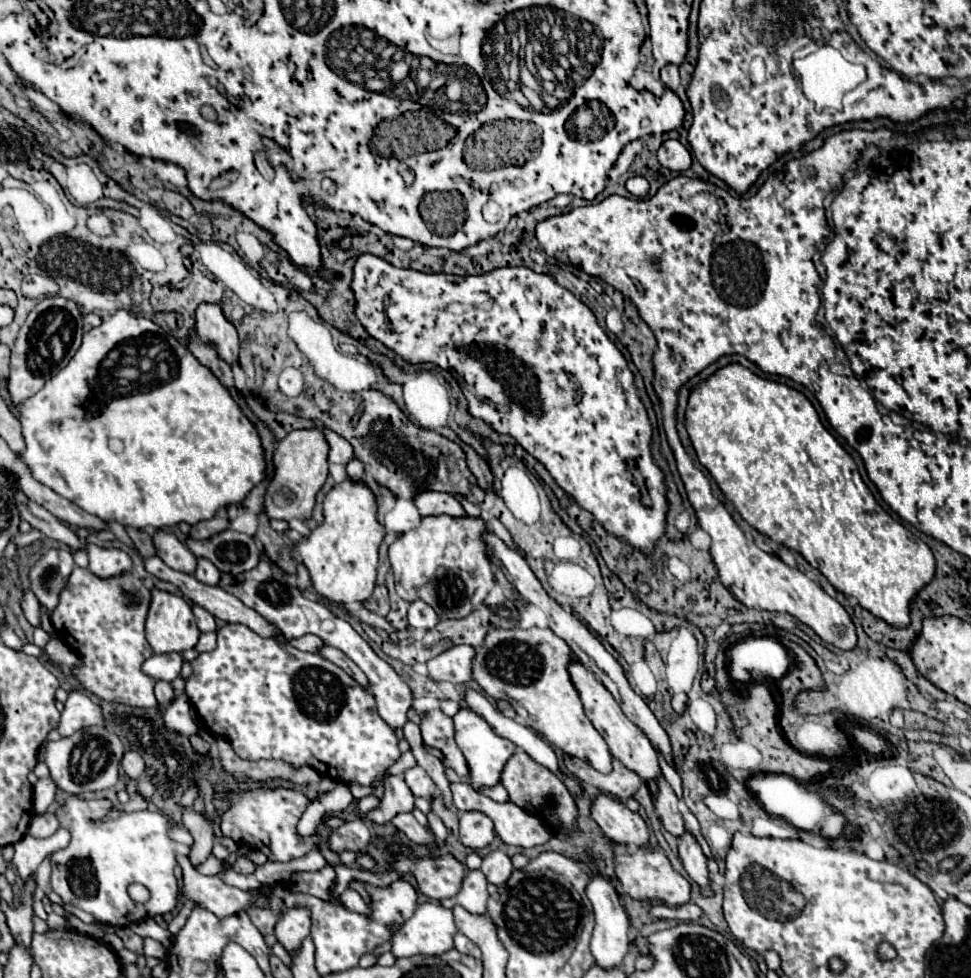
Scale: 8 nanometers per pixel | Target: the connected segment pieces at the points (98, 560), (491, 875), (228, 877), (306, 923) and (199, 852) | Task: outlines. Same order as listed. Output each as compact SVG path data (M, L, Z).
M88 543L86 551L88 551L88 559L90 559L88 569L94 571L94 575L98 575L98 577L118 575L118 571L128 571L132 567L130 555L122 549L104 549L94 543Z
M496 849L496 851L492 851L492 853L488 853L488 855L484 857L480 869L482 869L482 873L486 875L486 879L488 879L490 883L502 885L502 883L506 883L506 879L510 877L510 873L512 873L514 867L512 867L510 857L508 857L504 851Z
M229 870L223 875L222 880L227 885L234 886L242 890L248 890L251 888L250 878L251 876L249 875L242 875L233 870Z
M296 905L296 907L290 907L276 923L274 935L284 945L286 951L296 951L302 939L310 935L310 925L312 925L310 909L304 905Z
M182 809L182 825L188 829L188 833L194 839L194 845L190 847L190 863L200 865L208 859L212 845L214 845L214 831L210 821L204 819L204 815L196 815L192 809Z

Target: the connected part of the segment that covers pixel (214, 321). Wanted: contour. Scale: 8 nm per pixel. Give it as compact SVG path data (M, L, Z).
M200 303L196 309L196 333L202 341L214 343L218 355L226 363L238 361L238 333L236 327L226 319L224 311L216 303Z

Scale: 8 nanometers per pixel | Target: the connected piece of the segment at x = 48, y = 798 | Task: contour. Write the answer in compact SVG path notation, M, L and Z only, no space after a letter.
M50 775L38 779L38 783L34 785L34 811L44 813L48 809L48 805L54 801L58 791L60 791L60 787Z

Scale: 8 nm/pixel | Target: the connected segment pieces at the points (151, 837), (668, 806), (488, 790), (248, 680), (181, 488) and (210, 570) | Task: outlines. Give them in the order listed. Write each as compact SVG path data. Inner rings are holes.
M70 799L56 811L60 825L70 829L72 839L70 839L70 845L66 849L56 851L52 855L52 877L50 877L52 889L68 905L76 907L76 899L78 899L80 909L84 909L86 913L92 913L96 917L96 921L112 925L112 927L126 927L126 925L130 925L130 921L140 921L146 917L164 915L164 913L172 911L178 905L178 879L174 875L176 853L188 853L188 847L178 845L168 837L166 831L170 827L170 823L162 813L134 811L134 813L128 813L128 815L114 819L114 821L108 821L108 823L94 823L94 819L104 817L110 807L112 805L108 801ZM130 883L146 885L150 889L150 901L148 903L134 903L126 891Z
M658 775L658 779L656 779L654 805L656 805L656 811L658 811L664 827L672 835L680 837L682 831L684 831L684 821L682 821L682 815L678 811L678 797L676 797L672 785L666 781L664 775Z
M496 783L494 787L480 787L478 791L482 795L486 795L486 797L494 799L494 801L508 801L508 793L506 793L506 789L500 783Z
M228 623L218 631L218 645L210 653L200 653L192 661L192 677L186 681L186 695L204 727L214 735L230 739L234 751L242 759L282 759L294 767L310 765L324 777L342 783L370 785L378 773L386 771L398 757L398 739L380 719L374 697L362 691L350 675L338 665L316 653L294 649L276 639L262 639L250 627Z
M116 311L108 319L104 319L102 325L92 327L88 333L84 333L84 341L76 355L70 359L70 363L60 369L46 385L26 399L22 403L22 435L26 441L26 451L22 455L24 463L30 467L34 479L38 479L42 485L50 487L58 495L66 497L68 501L76 503L84 511L100 517L100 519L116 519L122 525L136 527L136 529L160 529L160 527L172 527L178 523L190 523L196 525L198 521L212 519L214 513L220 507L240 503L246 499L246 495L260 483L264 481L264 447L260 441L260 433L254 427L254 423L242 413L238 403L232 399L230 389L220 383L220 379L172 335L162 333L154 321L146 317L134 317L128 311Z
M198 557L198 565L194 571L194 577L202 583L210 583L210 585L218 585L220 581L220 571L216 569L216 565L204 557Z

